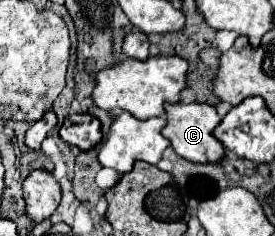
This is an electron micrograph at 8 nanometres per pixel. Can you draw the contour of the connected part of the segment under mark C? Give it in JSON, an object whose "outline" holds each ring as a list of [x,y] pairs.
{"outline":[[[176,103],[176,105],[166,105],[166,115],[168,123],[162,129],[162,135],[172,143],[172,149],[184,157],[190,163],[220,163],[224,159],[224,147],[222,143],[214,137],[214,129],[220,125],[222,117],[216,113],[214,107],[202,105],[202,103]]]}

